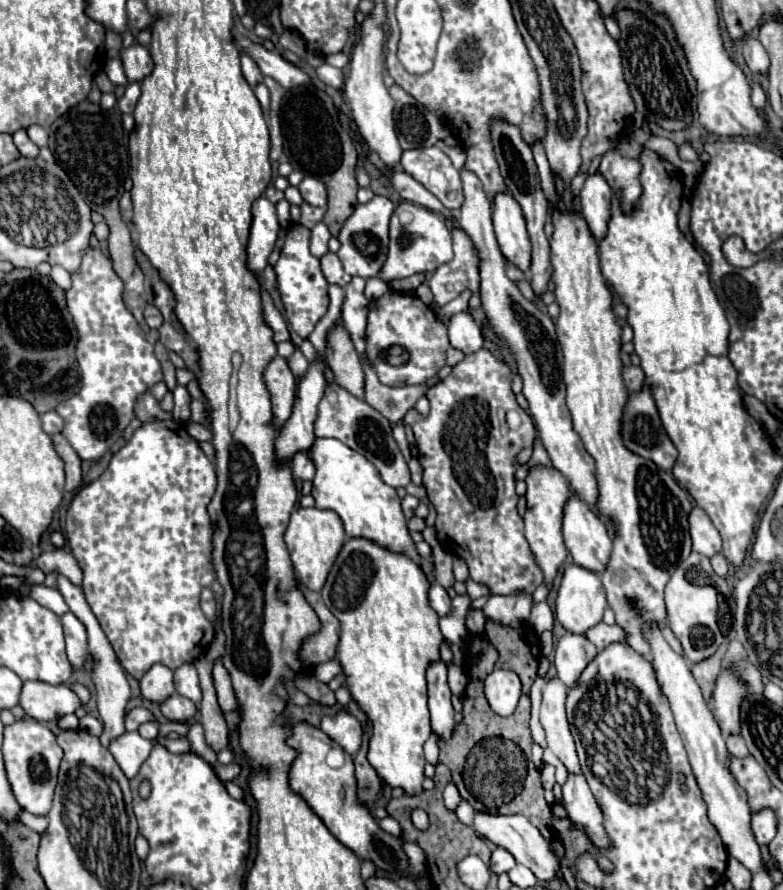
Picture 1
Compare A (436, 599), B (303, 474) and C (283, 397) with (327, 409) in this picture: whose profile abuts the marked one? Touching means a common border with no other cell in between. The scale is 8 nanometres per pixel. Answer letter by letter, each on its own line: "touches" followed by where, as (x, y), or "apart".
A: touches (363, 456)
B: apart
C: apart

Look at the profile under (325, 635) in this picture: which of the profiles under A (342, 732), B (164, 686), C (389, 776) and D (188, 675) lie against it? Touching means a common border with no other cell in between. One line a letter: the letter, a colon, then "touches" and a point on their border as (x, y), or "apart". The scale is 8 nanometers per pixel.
A: apart
B: apart
C: touches (335, 618)
D: apart

